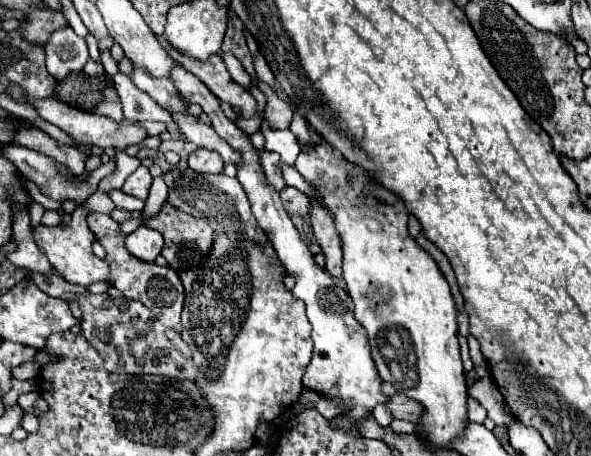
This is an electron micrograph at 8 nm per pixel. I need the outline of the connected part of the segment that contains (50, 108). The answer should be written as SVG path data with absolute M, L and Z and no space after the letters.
M29 99L29 103L31 103L31 107L35 107L37 109L37 113L45 119L45 121L49 121L49 123L53 123L53 125L57 125L59 129L63 129L69 137L73 137L77 143L83 143L83 145L97 145L97 147L113 147L113 149L125 149L125 147L129 147L129 145L137 145L137 143L141 143L145 137L147 137L147 133L145 133L145 129L139 125L139 123L135 123L135 121L121 121L121 123L115 123L113 119L109 119L109 117L101 117L101 115L95 115L95 113L87 113L87 111L81 111L81 109L77 109L77 107L71 107L71 105L65 105L63 101L57 101L57 99Z

